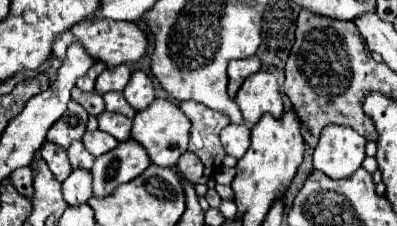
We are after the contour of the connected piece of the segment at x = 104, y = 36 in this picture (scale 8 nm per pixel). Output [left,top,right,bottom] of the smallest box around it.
[53,19,149,67]

